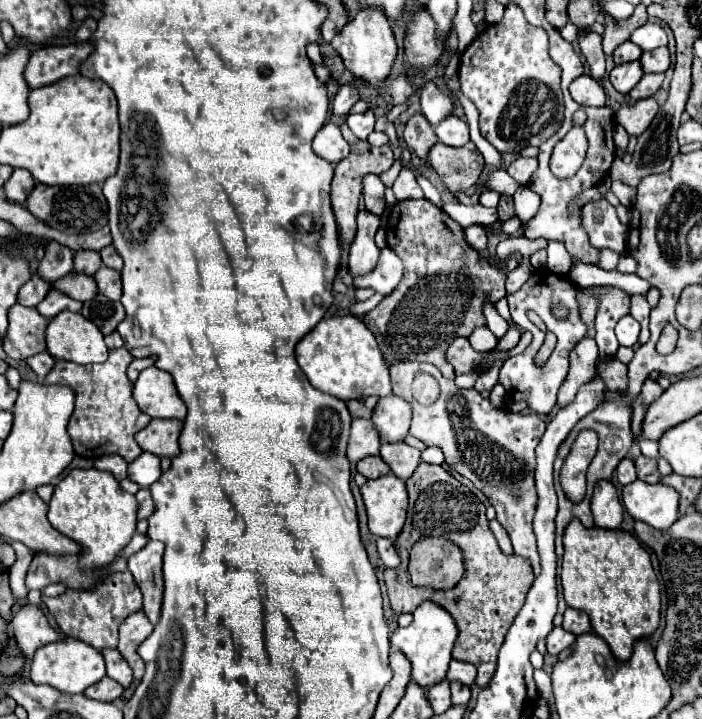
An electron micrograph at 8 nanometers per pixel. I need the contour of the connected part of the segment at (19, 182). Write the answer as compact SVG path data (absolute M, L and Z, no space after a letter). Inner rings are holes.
M18 168L18 170L12 172L10 180L4 184L4 196L6 196L10 202L24 204L26 198L28 198L28 194L32 192L34 184L36 184L36 182L34 182L32 174L30 174L28 170Z

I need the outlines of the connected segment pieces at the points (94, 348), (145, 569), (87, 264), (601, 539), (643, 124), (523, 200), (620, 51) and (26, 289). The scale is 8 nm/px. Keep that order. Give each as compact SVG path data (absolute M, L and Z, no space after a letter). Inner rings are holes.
M68 310L50 318L46 326L46 350L54 358L76 364L104 362L108 358L108 348L98 326L82 314Z
M148 540L148 544L142 550L138 550L128 558L128 570L132 572L144 596L142 610L146 612L152 624L160 620L160 608L162 608L162 596L164 596L162 554L164 554L164 544Z
M78 250L74 252L74 270L94 276L96 270L102 266L102 258L94 250Z
M572 520L564 532L560 574L564 600L590 616L592 630L606 640L618 660L628 660L638 638L648 638L660 624L660 586L650 554L626 530L586 528Z
M644 98L644 100L632 102L632 104L620 106L620 110L616 112L616 120L618 120L618 124L622 124L626 128L628 134L640 136L650 126L656 112L658 112L656 100Z
M521 185L518 192L512 196L514 198L514 208L516 208L516 216L526 222L532 220L532 216L538 212L540 206L540 197L531 191L526 185Z
M624 42L624 44L620 44L616 50L614 50L614 54L612 54L612 58L614 58L614 62L616 64L624 64L624 62L634 62L634 60L640 60L640 54L642 54L642 48L638 48L634 42Z
M34 274L18 292L18 304L34 308L42 302L42 298L48 294L50 284L46 284L46 280L42 280L38 274Z

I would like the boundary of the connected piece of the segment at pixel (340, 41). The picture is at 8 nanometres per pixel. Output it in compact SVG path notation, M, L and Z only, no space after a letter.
M378 8L358 12L358 16L348 20L346 26L334 36L334 40L330 44L342 56L344 66L350 74L360 78L374 90L384 88L384 80L390 76L398 48L396 48L396 40L394 40L390 22L386 20L386 16L382 16L382 12L378 12Z

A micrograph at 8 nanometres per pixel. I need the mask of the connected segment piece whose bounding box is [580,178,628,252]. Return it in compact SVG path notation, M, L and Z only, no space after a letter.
M604 178L596 188L600 190L602 198L582 208L580 224L586 230L590 244L594 248L610 248L614 252L622 252L626 250L628 226L624 226L618 220L616 208L606 200L606 194L610 190L610 180Z

